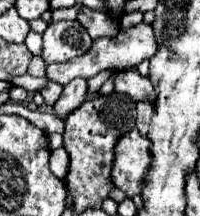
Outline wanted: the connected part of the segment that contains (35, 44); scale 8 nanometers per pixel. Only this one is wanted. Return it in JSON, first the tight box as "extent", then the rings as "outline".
{"extent":[25,31,42,56],"outline":[[[30,31],[25,38],[25,44],[27,48],[31,50],[34,56],[40,56],[42,54],[42,35],[34,31]]]}

